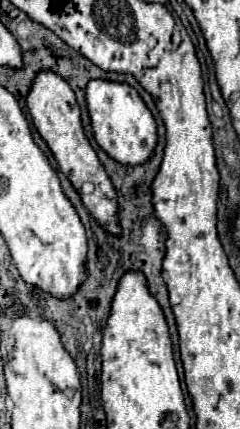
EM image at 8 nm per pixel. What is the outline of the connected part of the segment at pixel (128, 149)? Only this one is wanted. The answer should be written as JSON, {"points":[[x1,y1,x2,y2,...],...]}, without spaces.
{"points":[[91,79,85,87,85,101,91,117,93,137,109,157,125,165,137,165,145,163,145,159,153,155,153,147,157,145,155,119,137,89,119,81]]}

